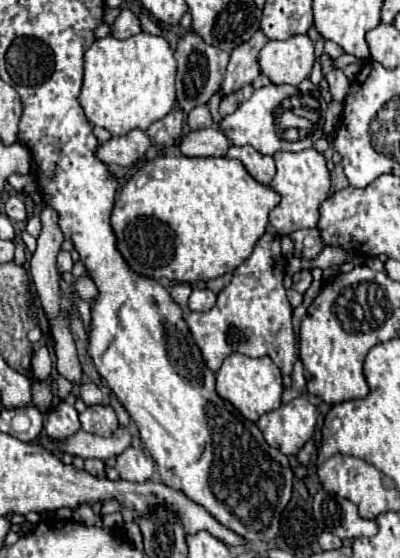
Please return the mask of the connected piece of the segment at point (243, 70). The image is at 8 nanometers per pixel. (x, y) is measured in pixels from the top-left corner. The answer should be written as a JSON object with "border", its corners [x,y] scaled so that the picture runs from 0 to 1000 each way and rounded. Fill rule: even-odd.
{"border":[[[645,52],[625,73],[615,73],[610,81],[600,81],[580,91],[565,142],[555,149],[555,163],[565,170],[595,163],[615,149],[630,149],[650,134],[645,95],[665,77],[670,77],[670,66]]]}

